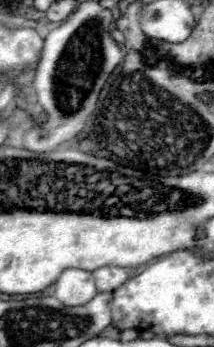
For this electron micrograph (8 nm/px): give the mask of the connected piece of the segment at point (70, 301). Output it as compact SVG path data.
M66 269L54 289L54 297L64 305L84 305L96 297L96 285L90 271L84 269Z

